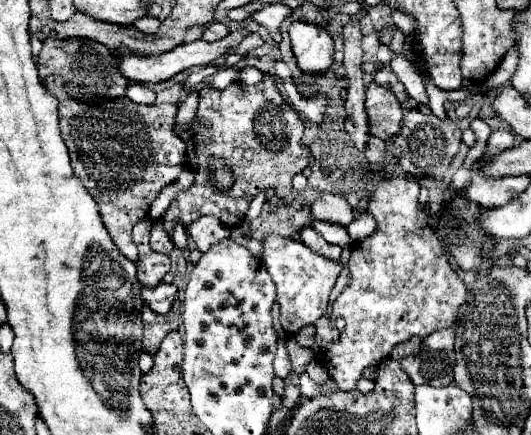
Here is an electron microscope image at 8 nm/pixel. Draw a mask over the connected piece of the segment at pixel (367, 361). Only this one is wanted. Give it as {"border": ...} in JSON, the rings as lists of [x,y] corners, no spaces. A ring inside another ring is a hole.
{"border":[[[386,179],[378,183],[370,199],[368,211],[378,221],[378,231],[352,249],[348,267],[352,271],[352,285],[350,285],[350,313],[344,315],[346,327],[340,333],[340,339],[324,349],[320,363],[326,367],[328,375],[336,381],[340,391],[356,389],[356,381],[362,377],[366,367],[378,365],[382,359],[390,355],[394,345],[404,343],[412,337],[428,337],[432,331],[452,327],[456,321],[456,313],[460,305],[466,301],[466,285],[456,275],[452,265],[448,263],[448,255],[442,249],[440,239],[428,225],[428,215],[418,205],[418,191],[420,185],[412,179]]]}

